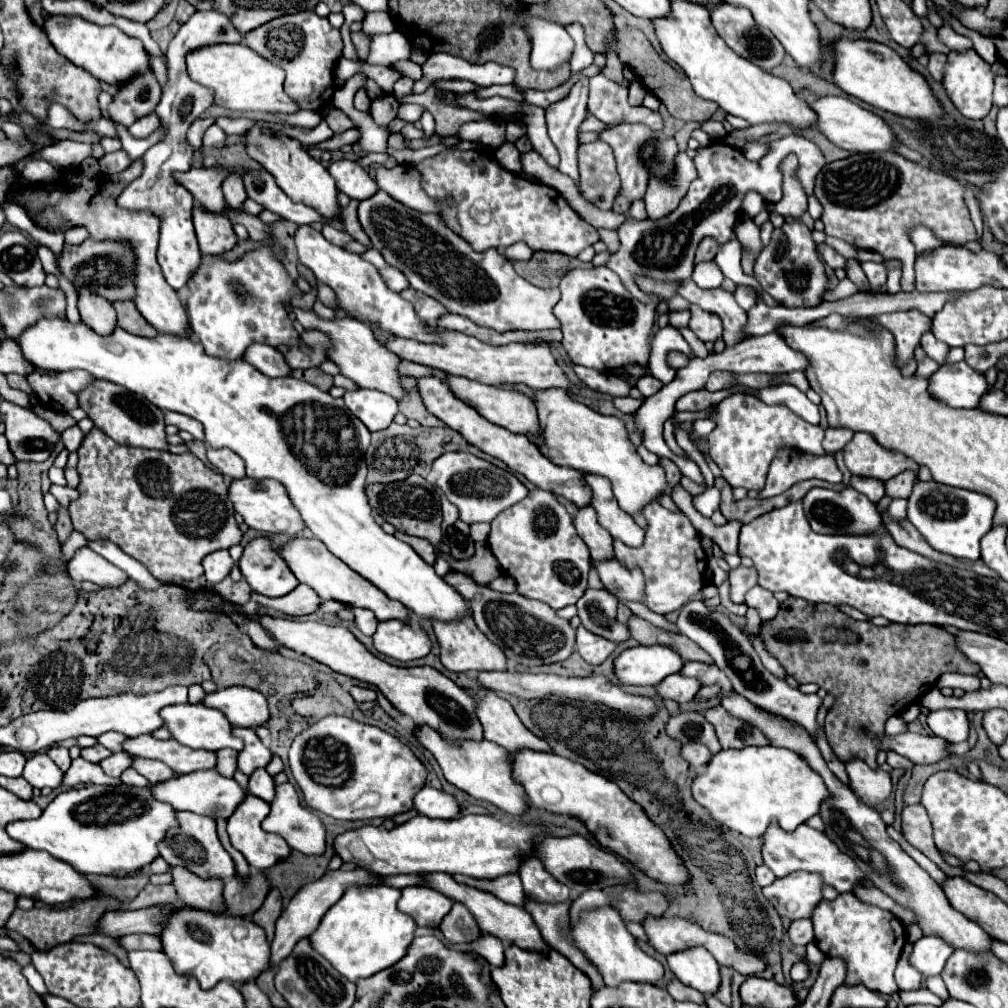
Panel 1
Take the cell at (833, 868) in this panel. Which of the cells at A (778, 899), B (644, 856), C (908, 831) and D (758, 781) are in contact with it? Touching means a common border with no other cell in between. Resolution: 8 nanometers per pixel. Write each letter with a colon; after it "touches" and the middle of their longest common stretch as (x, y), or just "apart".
A: touches (804, 871)
B: apart
C: apart
D: touches (781, 828)

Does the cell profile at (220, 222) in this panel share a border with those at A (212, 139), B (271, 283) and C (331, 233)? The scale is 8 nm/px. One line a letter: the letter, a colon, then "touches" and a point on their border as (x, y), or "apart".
A: apart
B: touches (212, 255)
C: apart

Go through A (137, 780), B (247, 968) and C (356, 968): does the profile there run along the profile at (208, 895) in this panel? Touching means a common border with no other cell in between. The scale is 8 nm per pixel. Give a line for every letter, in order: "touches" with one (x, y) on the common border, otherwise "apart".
A: apart
B: touches (203, 910)
C: apart

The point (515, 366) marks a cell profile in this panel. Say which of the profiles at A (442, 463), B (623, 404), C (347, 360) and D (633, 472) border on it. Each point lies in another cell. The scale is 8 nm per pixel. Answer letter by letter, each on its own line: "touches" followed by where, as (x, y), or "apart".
A: apart
B: apart
C: touches (393, 352)
D: touches (552, 387)

